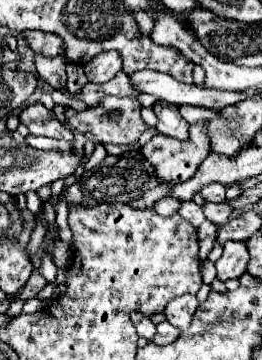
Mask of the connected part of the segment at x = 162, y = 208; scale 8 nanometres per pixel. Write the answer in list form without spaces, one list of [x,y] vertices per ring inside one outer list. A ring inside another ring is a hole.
[[[168,197],[159,200],[153,206],[156,213],[161,216],[167,217],[173,215],[180,208],[180,202],[174,198]]]

